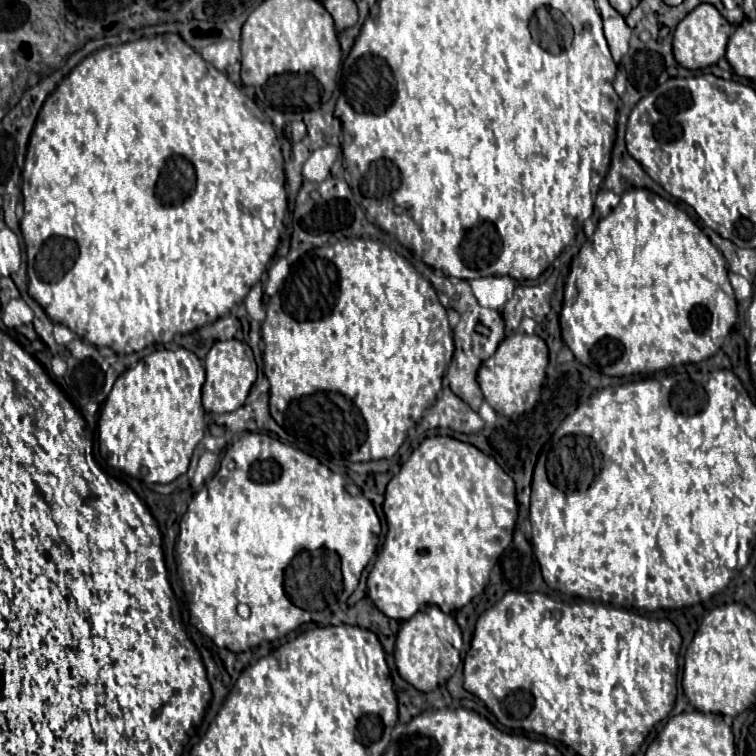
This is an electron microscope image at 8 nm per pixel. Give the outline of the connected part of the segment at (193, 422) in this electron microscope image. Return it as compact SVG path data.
M156 350L144 356L134 368L126 370L114 384L108 400L102 405L98 419L99 452L107 464L144 482L168 484L186 474L190 458L205 432L205 411L202 406L204 366L200 358L186 350Z

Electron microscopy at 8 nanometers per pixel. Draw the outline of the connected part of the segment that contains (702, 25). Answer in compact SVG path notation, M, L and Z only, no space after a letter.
M700 4L678 24L678 28L674 32L674 42L672 42L674 58L680 66L690 68L690 70L712 66L724 56L730 34L732 34L732 26L728 24L728 20L722 18L720 12L712 4Z

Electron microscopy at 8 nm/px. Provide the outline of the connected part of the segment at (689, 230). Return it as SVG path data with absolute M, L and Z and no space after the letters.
M632 188L622 194L620 204L604 216L594 234L586 240L580 248L578 254L573 259L570 272L564 288L564 306L560 312L560 330L562 330L562 340L566 346L572 350L578 362L584 366L602 372L606 376L630 376L630 374L648 374L648 372L658 372L668 366L678 366L684 362L702 362L722 346L724 338L730 334L732 326L736 324L738 318L738 308L736 308L736 298L734 290L728 282L728 268L722 252L710 242L710 238L686 216L686 212L678 210L674 204L662 200L658 194L650 192L646 188Z

